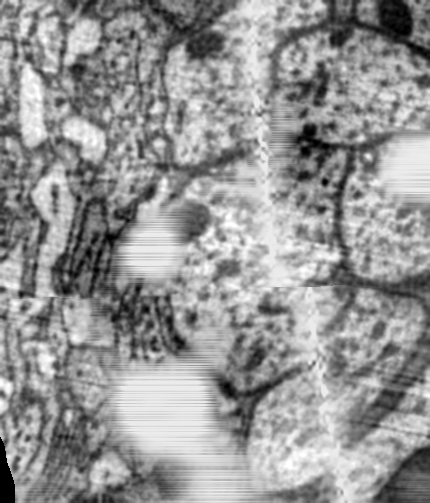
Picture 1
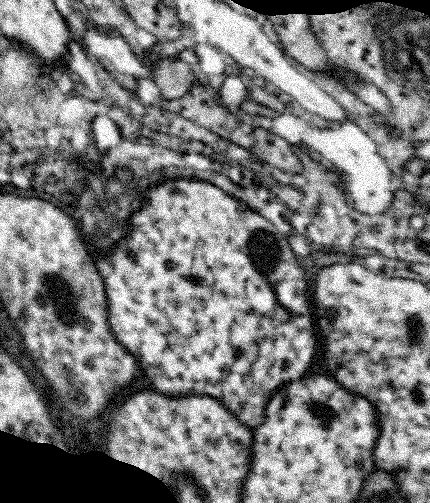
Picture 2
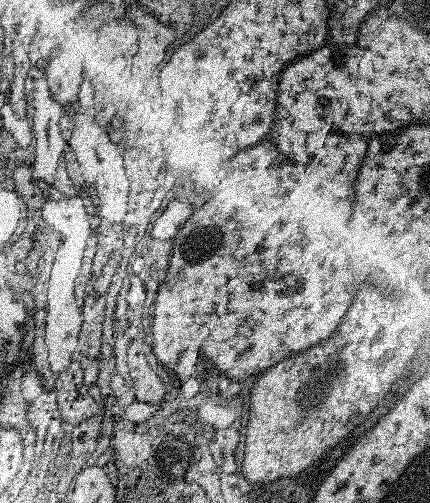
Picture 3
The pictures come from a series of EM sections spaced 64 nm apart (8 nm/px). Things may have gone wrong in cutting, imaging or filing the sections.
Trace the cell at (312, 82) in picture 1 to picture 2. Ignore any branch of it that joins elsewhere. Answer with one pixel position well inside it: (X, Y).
(312, 456)

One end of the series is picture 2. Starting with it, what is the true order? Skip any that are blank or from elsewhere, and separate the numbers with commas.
2, 1, 3

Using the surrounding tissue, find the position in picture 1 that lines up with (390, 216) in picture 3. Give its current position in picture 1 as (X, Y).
(374, 232)

